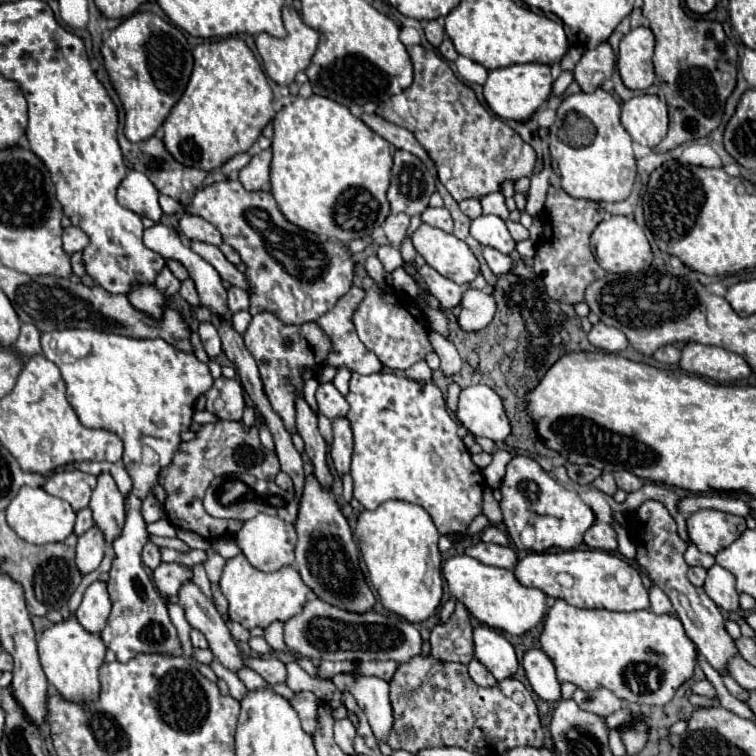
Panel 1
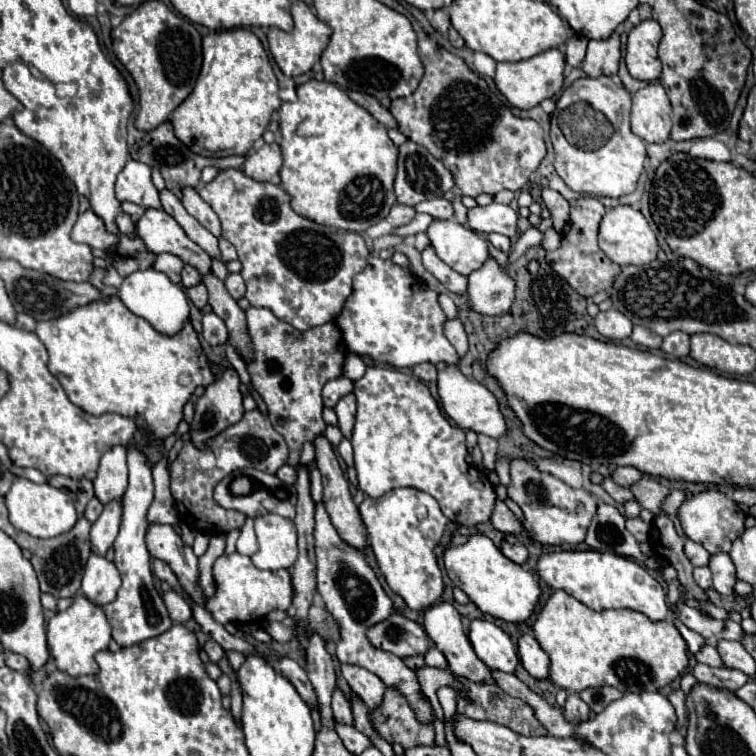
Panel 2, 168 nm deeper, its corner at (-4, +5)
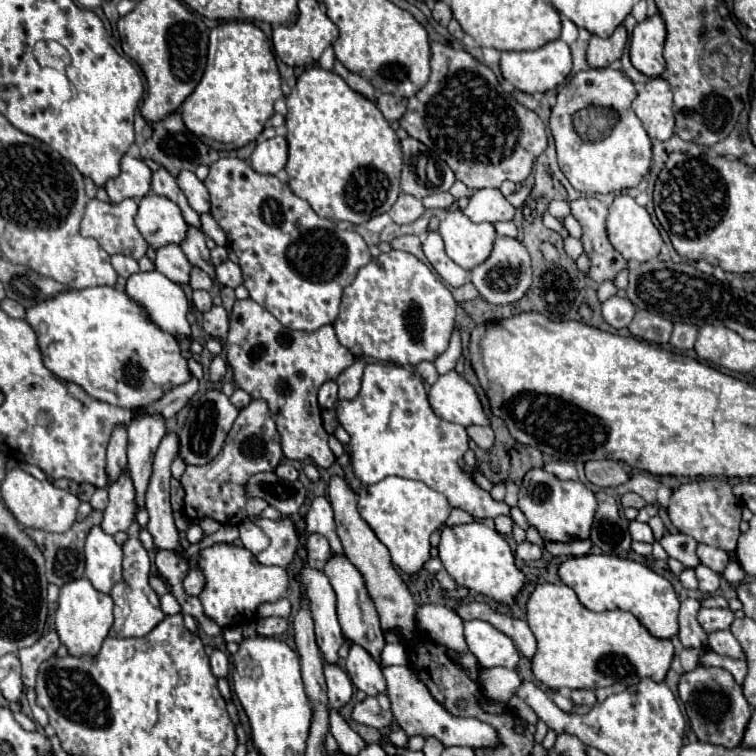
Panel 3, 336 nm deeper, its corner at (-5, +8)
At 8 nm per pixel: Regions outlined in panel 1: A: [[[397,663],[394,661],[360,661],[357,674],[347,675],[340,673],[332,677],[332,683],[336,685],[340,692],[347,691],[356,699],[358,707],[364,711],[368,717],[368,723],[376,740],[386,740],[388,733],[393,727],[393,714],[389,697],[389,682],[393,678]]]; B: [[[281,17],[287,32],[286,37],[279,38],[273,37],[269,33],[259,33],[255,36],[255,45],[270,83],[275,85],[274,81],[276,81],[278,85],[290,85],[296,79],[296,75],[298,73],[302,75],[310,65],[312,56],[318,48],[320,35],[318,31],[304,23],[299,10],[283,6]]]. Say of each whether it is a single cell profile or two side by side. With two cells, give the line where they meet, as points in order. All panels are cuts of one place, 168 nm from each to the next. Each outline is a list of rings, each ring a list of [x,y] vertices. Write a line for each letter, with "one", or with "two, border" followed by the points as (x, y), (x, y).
A: two, border (356, 674), (373, 675), (384, 678), (388, 682)
B: one

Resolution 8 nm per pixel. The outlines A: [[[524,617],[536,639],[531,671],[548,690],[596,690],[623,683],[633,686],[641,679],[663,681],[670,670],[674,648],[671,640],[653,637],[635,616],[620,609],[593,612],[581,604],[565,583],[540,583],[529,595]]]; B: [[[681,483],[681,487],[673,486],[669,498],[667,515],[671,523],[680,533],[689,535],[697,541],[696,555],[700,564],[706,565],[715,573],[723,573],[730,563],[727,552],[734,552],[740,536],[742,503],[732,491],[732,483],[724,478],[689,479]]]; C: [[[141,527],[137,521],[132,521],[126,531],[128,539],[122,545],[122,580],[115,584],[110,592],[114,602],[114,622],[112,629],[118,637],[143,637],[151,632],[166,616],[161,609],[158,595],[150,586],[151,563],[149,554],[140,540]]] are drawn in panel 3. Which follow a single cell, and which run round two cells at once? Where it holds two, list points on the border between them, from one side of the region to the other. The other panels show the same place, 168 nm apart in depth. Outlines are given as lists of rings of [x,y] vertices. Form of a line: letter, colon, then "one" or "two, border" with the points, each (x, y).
A: one
B: two, border (697, 543), (703, 542), (716, 546), (726, 552)
C: one

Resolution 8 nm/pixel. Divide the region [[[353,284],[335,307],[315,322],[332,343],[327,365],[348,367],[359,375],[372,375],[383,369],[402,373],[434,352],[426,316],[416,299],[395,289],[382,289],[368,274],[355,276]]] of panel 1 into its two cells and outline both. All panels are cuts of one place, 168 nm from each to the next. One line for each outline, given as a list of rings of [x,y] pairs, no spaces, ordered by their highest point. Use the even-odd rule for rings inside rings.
[[[368,274],[364,277],[355,276],[353,284],[364,290],[364,297],[354,311],[352,324],[367,351],[375,353],[384,369],[402,373],[434,352],[426,316],[416,299],[395,289],[382,289]]]
[[[353,286],[350,288],[350,291],[347,291],[346,295],[340,297],[338,303],[331,311],[326,312],[322,315],[318,321],[315,323],[318,324],[323,331],[328,334],[332,343],[332,350],[328,353],[326,364],[331,367],[348,367],[350,371],[359,373],[359,375],[372,375],[374,373],[379,373],[382,371],[383,365],[380,363],[378,357],[372,351],[367,351],[364,343],[360,341],[356,330],[354,329],[354,324],[352,324],[352,316],[354,311],[362,302],[364,297],[364,290],[358,288],[358,286]]]

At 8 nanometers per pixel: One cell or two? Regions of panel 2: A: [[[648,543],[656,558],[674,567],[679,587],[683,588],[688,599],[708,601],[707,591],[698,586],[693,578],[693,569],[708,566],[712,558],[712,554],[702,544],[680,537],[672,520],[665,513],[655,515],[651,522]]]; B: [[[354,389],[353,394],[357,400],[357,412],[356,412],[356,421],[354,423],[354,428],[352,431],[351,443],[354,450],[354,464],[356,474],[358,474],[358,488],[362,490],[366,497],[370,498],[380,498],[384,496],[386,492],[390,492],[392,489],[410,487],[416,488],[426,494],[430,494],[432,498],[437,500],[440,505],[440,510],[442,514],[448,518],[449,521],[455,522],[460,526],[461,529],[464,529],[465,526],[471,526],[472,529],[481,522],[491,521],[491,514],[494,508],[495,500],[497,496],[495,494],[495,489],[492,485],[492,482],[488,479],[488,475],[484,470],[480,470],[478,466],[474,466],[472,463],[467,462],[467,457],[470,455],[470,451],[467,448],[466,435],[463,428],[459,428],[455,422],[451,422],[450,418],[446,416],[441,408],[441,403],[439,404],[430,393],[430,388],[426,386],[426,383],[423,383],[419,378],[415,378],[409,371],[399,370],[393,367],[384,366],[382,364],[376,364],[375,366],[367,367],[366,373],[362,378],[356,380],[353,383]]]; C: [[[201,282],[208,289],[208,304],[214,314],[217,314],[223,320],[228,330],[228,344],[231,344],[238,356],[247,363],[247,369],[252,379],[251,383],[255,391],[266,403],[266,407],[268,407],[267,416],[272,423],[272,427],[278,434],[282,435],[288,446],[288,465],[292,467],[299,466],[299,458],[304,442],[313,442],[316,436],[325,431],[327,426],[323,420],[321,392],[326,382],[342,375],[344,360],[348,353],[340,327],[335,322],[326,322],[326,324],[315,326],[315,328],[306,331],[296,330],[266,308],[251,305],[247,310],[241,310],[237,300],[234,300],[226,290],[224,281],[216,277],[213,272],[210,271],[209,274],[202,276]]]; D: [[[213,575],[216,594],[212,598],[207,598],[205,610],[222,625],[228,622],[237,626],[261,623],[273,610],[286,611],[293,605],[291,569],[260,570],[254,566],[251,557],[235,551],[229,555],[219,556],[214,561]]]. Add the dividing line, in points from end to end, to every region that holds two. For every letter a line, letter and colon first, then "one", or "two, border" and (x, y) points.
A: two, border (685, 539), (683, 551), (695, 566)
B: one
C: two, border (245, 311), (247, 333), (253, 347), (253, 360), (247, 363)
D: one

